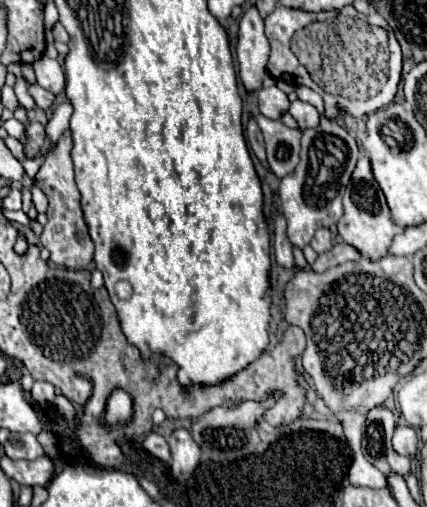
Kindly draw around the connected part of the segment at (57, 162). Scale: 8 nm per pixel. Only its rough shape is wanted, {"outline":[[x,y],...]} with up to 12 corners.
{"outline":[[70,130],[34,186],[50,202],[40,244],[54,264],[86,268],[94,244],[74,184]]}

